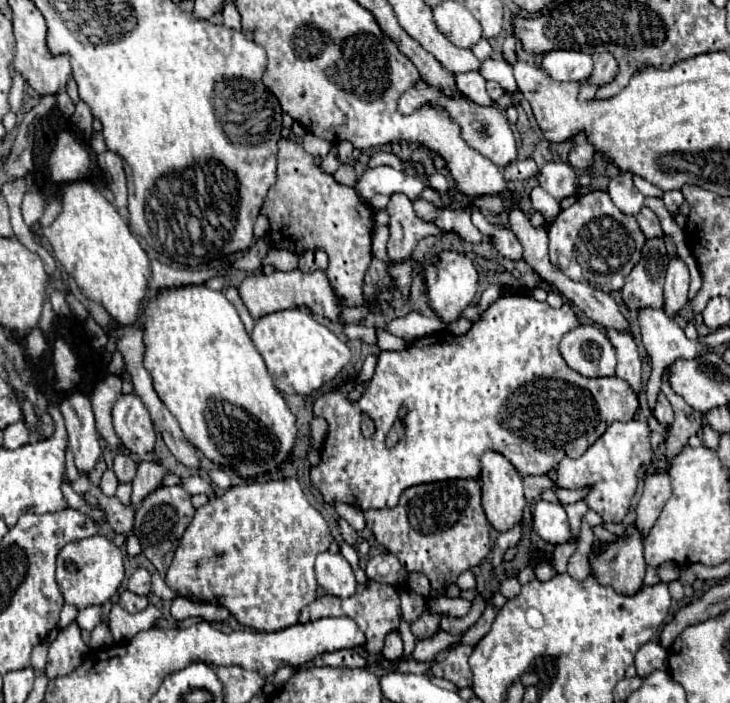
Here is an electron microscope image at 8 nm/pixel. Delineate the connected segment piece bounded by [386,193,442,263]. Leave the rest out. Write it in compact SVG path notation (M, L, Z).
M402 193L392 195L386 209L390 213L390 223L388 223L388 229L390 229L388 261L390 263L400 263L408 259L418 239L426 235L442 233L442 229L438 229L436 225L418 219L412 211L412 201Z

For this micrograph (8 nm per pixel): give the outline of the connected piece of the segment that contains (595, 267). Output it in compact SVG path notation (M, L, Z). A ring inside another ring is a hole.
M590 191L582 195L572 207L560 211L556 221L548 229L550 237L550 261L562 273L574 281L588 281L604 291L618 291L624 279L640 261L642 247L646 243L632 215L622 213L606 191Z

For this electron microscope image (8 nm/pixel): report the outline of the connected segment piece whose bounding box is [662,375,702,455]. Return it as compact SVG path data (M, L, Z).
M662 375L662 391L664 395L668 397L668 401L672 403L674 407L674 423L670 425L670 433L668 433L668 439L666 439L666 453L668 455L676 455L682 447L688 445L688 439L690 435L698 433L698 429L702 427L702 421L700 421L700 413L694 411L680 395L676 395L670 385L666 383L666 375Z

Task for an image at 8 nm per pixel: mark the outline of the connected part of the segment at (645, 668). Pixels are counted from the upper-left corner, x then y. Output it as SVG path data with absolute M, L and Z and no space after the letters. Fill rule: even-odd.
M658 643L642 645L638 649L636 661L634 661L638 675L646 677L646 675L650 675L656 669L666 669L666 657L668 657L666 649L662 649Z

